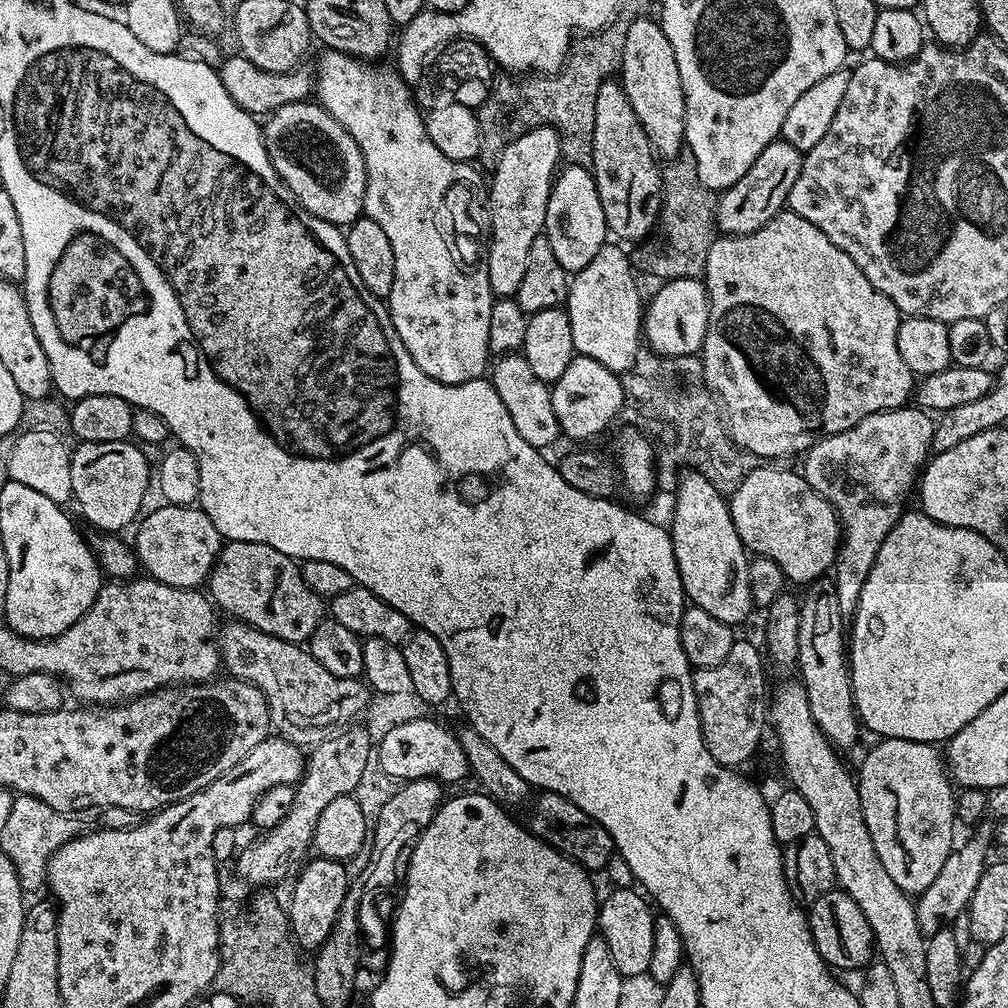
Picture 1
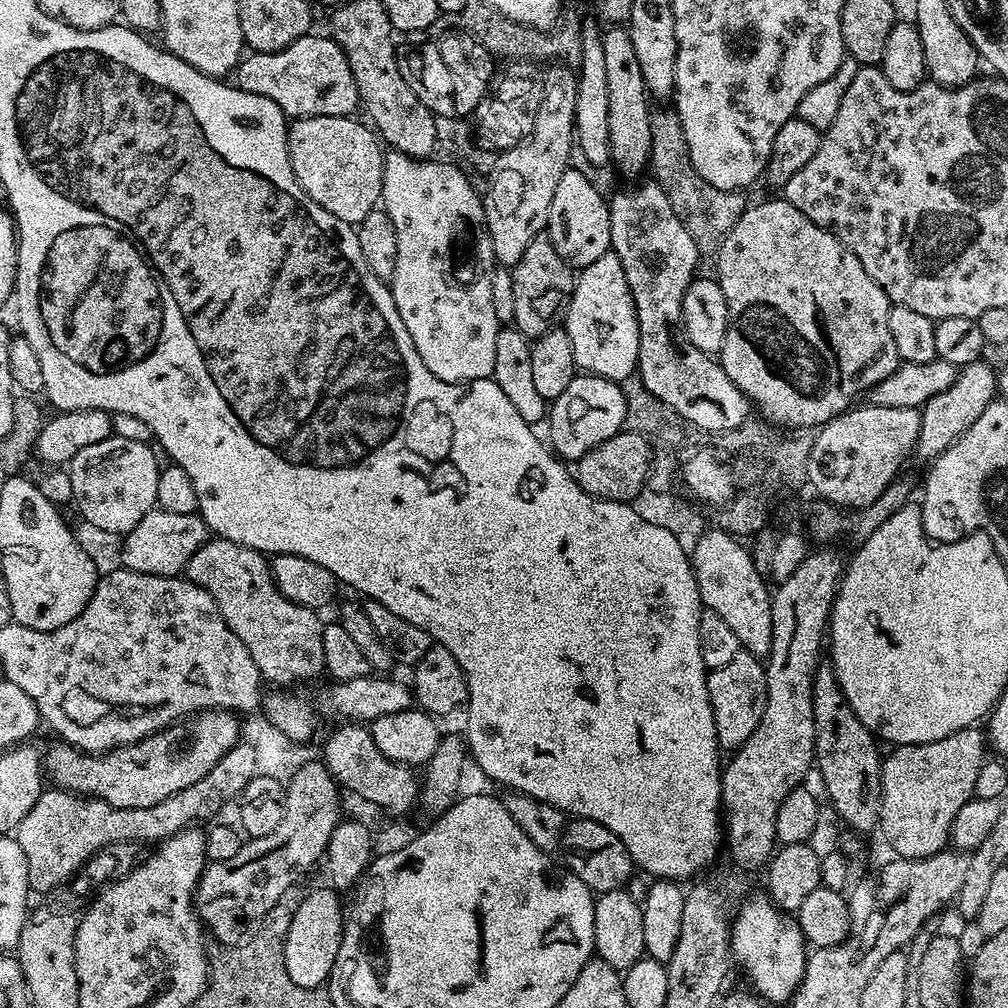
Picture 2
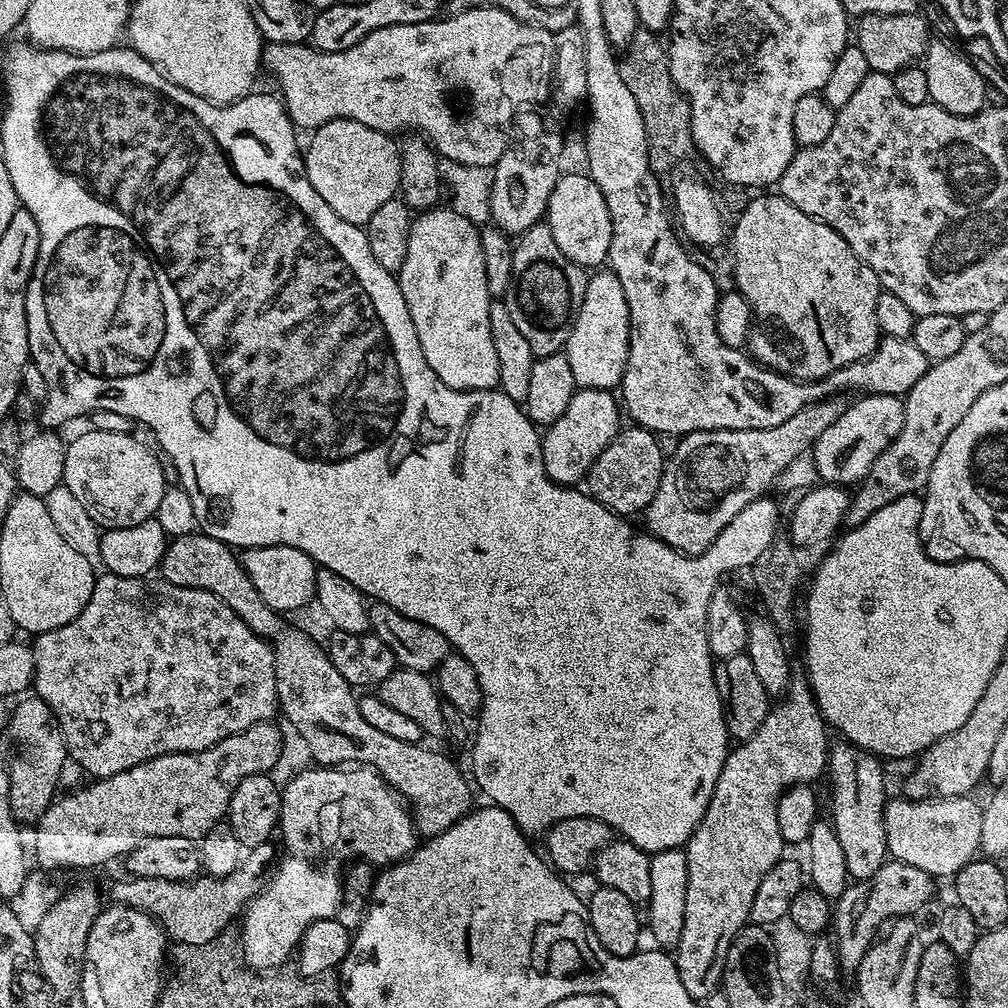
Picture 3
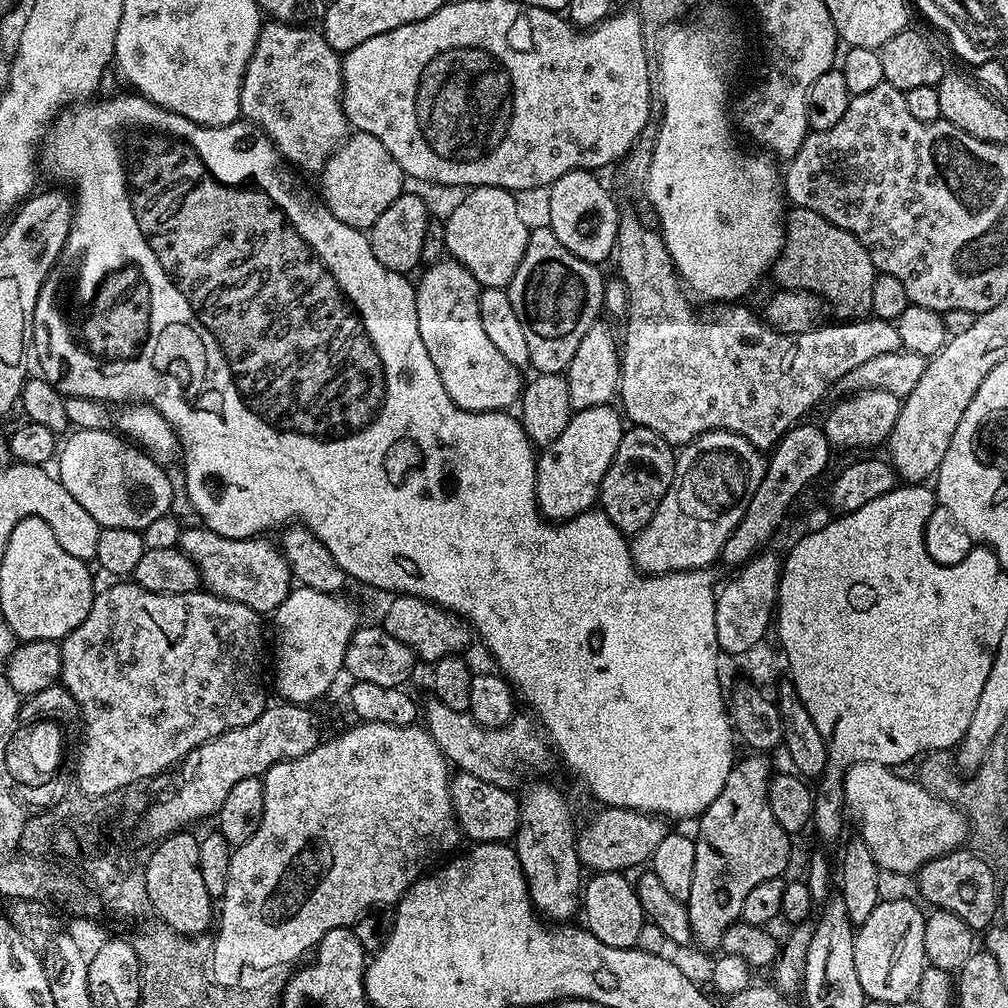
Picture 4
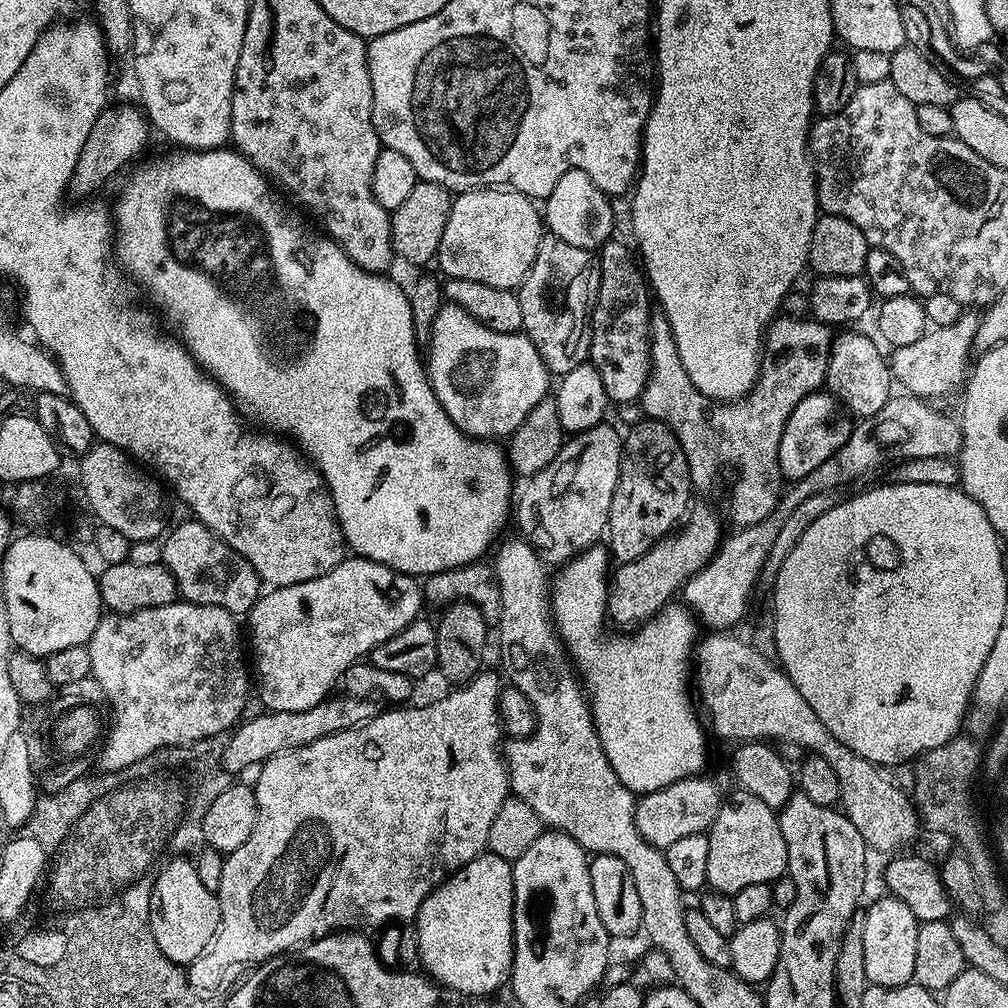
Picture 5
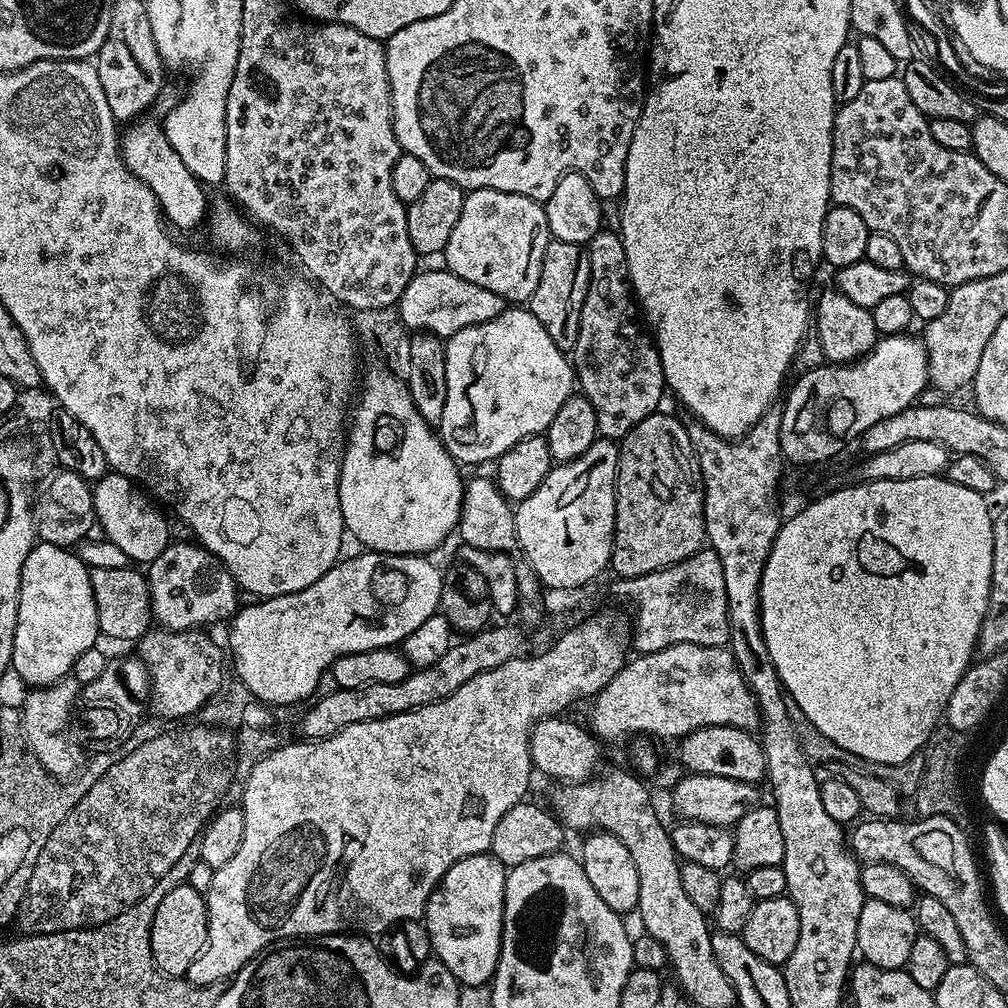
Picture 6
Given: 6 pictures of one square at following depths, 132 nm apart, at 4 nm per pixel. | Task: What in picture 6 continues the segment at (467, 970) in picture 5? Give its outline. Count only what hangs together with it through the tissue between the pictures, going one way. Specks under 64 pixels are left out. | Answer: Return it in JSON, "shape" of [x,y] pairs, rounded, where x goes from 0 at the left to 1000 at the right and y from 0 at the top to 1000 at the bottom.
{"shape":[[[487,847],[458,851],[442,863],[421,901],[419,916],[425,920],[432,951],[438,952],[457,977],[483,977],[492,965],[500,918],[500,870],[502,862]]]}

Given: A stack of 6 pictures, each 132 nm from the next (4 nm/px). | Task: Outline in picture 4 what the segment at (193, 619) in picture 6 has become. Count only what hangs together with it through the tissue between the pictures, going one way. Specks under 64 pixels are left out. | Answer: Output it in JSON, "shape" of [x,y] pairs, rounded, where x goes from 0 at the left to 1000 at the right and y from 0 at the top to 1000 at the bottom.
{"shape":[[[184,523],[180,527],[177,543],[179,547],[184,548],[193,558],[203,584],[225,595],[240,597],[240,601],[248,601],[248,605],[259,609],[273,608],[274,603],[280,601],[280,597],[291,585],[292,572],[285,554],[282,553],[281,547],[275,541],[273,544],[266,537],[266,534],[224,534],[223,532],[212,530],[212,526],[207,524],[193,523]]]}

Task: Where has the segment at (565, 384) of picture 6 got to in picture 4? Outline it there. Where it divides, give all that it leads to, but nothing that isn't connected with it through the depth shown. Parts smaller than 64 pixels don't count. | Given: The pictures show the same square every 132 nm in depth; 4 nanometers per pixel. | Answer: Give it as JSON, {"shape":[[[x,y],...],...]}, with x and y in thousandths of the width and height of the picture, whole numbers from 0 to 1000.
{"shape":[[[438,256],[433,262],[422,265],[416,274],[417,282],[415,278],[412,283],[415,331],[419,331],[423,351],[427,351],[427,359],[431,359],[431,367],[435,367],[438,383],[442,383],[442,391],[446,391],[448,398],[458,407],[499,409],[507,406],[515,398],[522,377],[516,374],[519,373],[517,366],[509,363],[491,345],[490,339],[486,339],[482,326],[478,324],[478,315],[474,312],[477,285],[466,268],[462,268],[462,264],[458,264],[451,256]]]}

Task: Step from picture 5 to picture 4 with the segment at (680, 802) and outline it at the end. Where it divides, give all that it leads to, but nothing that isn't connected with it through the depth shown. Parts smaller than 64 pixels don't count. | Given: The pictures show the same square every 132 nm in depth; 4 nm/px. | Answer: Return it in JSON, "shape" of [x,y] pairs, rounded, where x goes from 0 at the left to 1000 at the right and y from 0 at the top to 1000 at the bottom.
{"shape":[[[599,800],[596,806],[580,819],[570,826],[571,846],[576,858],[584,861],[584,866],[618,865],[623,861],[631,861],[634,857],[642,858],[646,854],[649,843],[653,843],[653,835],[661,831],[665,821],[656,811],[646,806],[634,806],[624,802],[609,802]]]}

